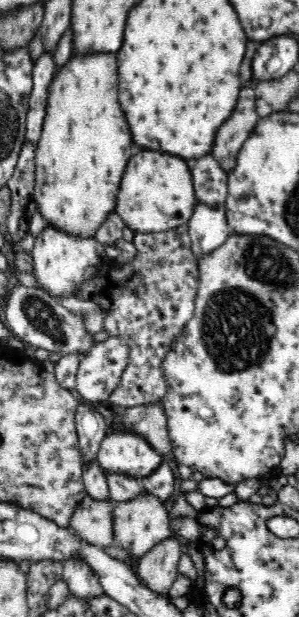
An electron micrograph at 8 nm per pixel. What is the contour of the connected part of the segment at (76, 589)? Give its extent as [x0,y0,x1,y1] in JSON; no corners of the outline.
[63,558,104,600]

